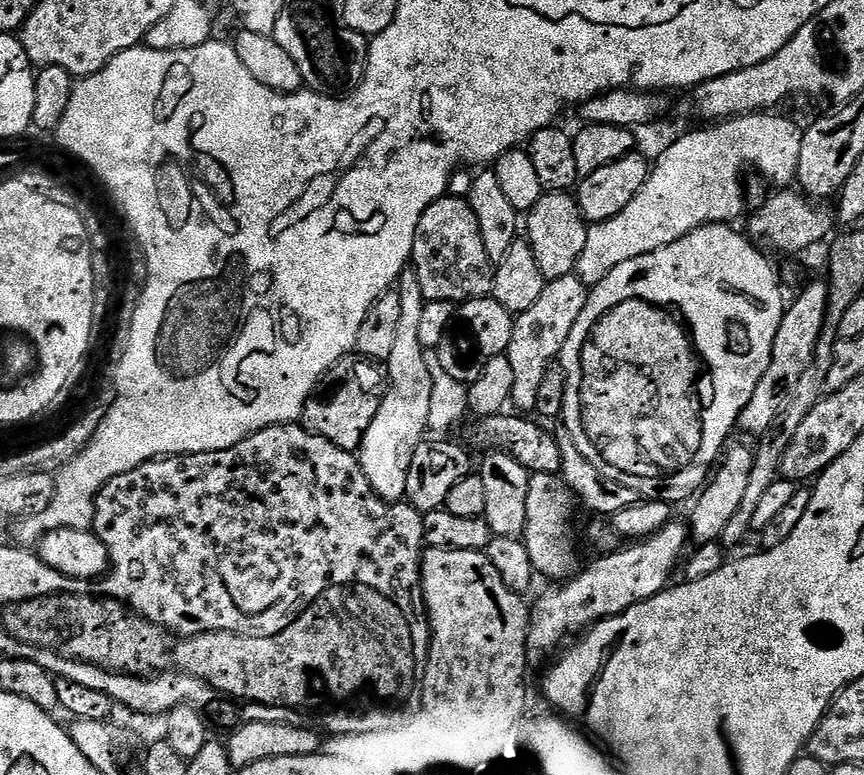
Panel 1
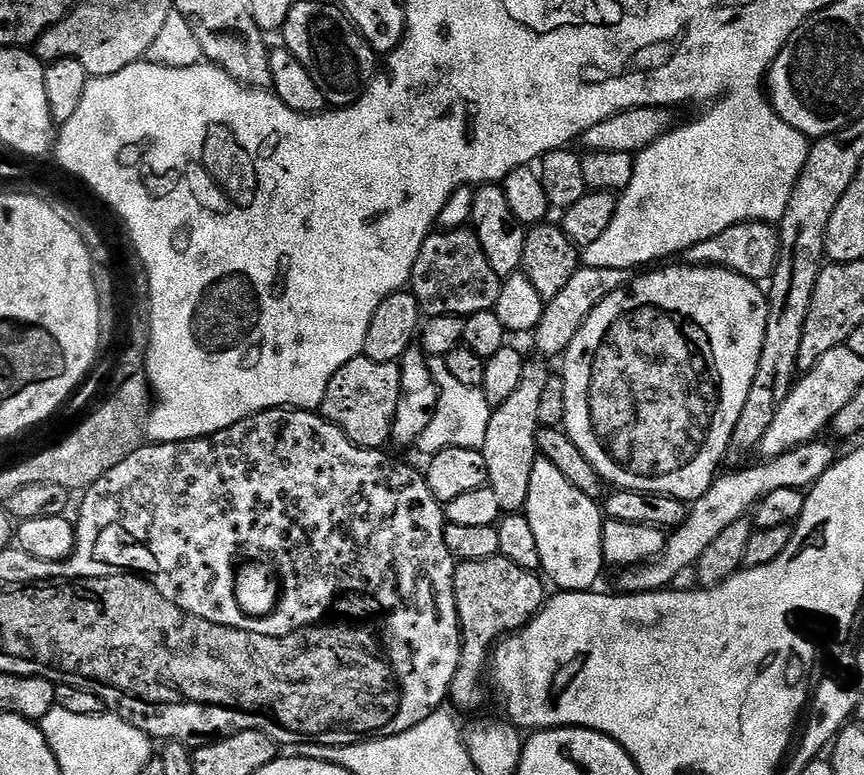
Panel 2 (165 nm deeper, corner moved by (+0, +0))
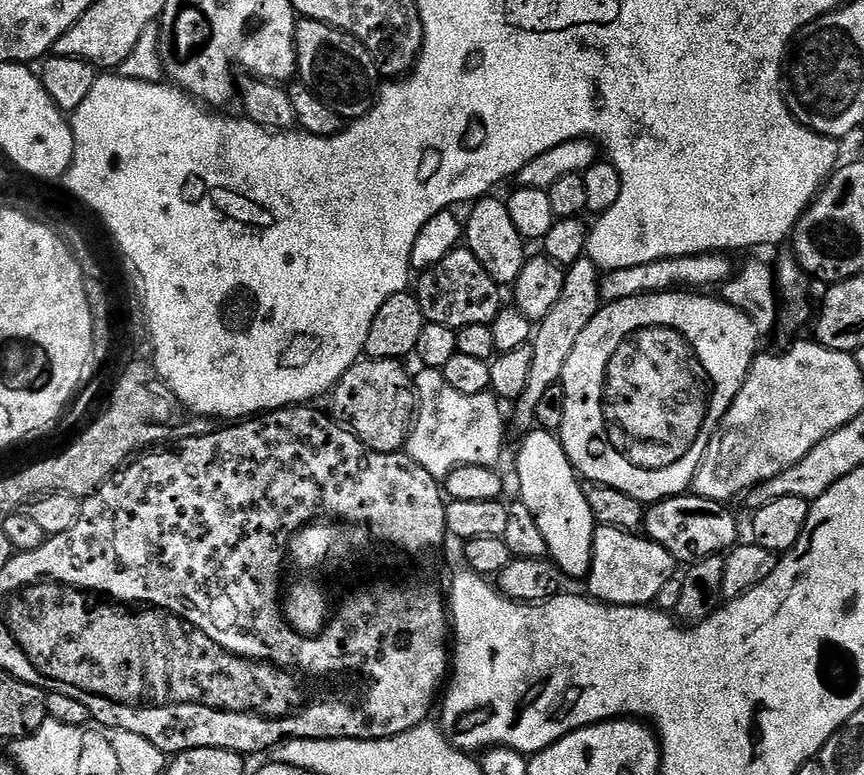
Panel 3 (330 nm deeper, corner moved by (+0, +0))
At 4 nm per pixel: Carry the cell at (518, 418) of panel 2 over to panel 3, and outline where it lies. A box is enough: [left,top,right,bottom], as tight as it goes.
[515,258,602,430]

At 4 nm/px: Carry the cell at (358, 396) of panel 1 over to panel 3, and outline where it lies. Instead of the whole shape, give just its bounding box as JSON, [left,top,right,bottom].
[330,358,418,452]

